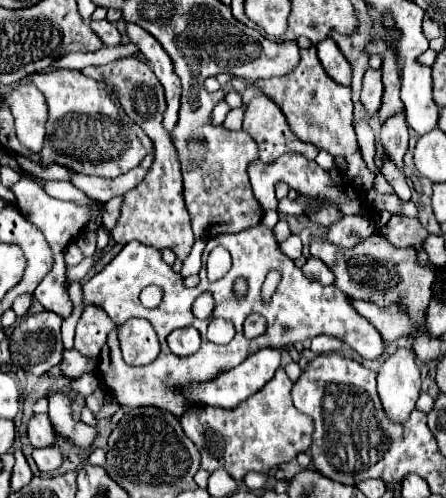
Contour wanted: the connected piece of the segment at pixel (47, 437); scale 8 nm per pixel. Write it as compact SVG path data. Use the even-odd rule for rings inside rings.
M35 414L29 422L27 436L33 444L33 448L47 448L47 446L57 446L57 436L53 430L53 424L49 422L47 414Z

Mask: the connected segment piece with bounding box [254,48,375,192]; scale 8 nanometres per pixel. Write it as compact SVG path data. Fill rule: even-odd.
M315 48L301 50L301 62L293 72L281 76L281 78L255 80L254 85L264 94L269 94L281 106L291 130L295 132L297 138L301 138L301 142L311 142L317 148L323 148L331 154L343 154L343 156L355 154L355 158L353 158L353 162L349 162L346 172L349 183L351 186L357 186L357 190L361 190L361 192L367 192L373 188L375 174L367 168L363 156L359 158L361 150L359 150L357 136L353 130L351 88L333 82L323 72Z

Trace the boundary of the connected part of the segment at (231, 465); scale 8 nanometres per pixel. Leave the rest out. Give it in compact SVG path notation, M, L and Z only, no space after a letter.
M279 368L257 394L233 410L205 406L187 412L181 418L181 426L201 452L201 468L207 472L223 468L241 482L247 472L269 472L291 462L301 450L307 450L311 446L313 422L311 416L301 414L293 406L291 386L293 382L287 380L285 370Z

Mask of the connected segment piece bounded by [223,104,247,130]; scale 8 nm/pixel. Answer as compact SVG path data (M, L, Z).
M243 104L241 108L235 108L235 110L231 110L231 112L227 114L227 118L225 118L223 126L225 126L227 130L241 130L241 122L243 122L245 108L247 108L247 104Z

